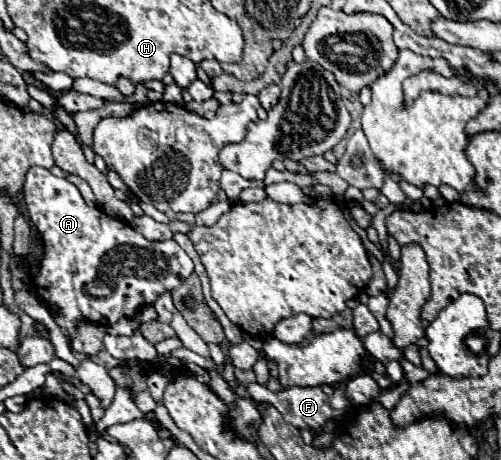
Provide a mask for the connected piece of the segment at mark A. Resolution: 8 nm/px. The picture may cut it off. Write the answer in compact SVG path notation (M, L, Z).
M32 167L26 173L24 203L30 221L38 229L44 245L40 269L32 279L32 285L36 293L38 289L44 291L42 295L48 307L58 307L50 311L52 311L52 319L56 321L56 325L62 329L64 335L66 329L70 327L74 329L82 321L110 327L122 317L134 319L144 309L144 305L152 305L164 291L172 291L180 287L194 273L192 259L184 253L184 249L174 239L146 241L126 221L110 217L98 207L88 207L74 183L62 177L54 177L44 167Z

